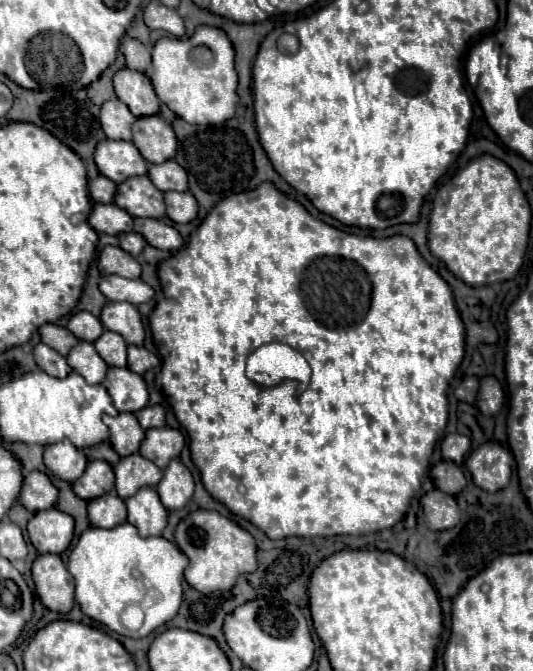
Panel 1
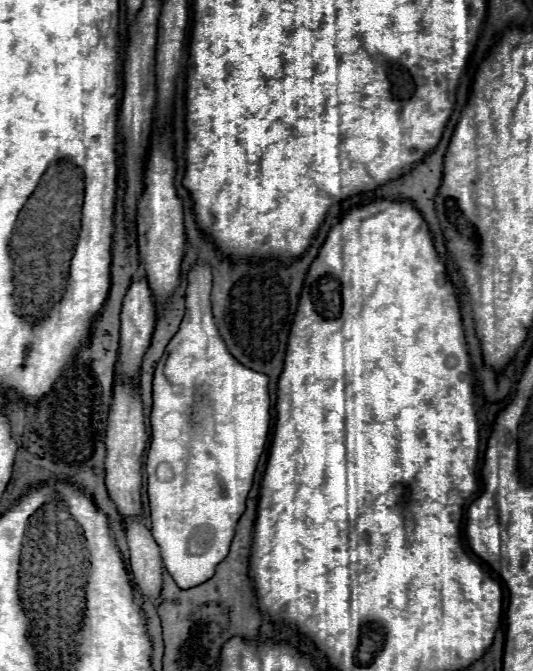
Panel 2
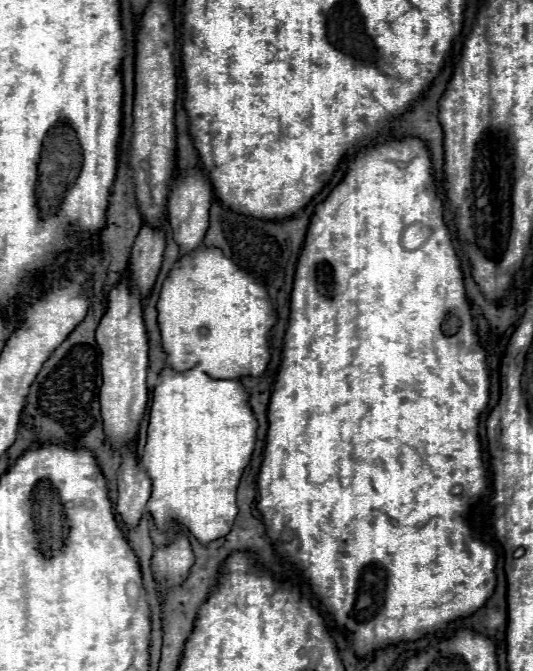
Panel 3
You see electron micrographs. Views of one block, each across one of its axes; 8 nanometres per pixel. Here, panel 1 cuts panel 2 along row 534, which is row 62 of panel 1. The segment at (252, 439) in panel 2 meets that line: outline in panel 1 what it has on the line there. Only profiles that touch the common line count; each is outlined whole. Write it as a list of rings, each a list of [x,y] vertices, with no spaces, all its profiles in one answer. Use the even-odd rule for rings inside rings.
[[[198,26],[190,38],[162,38],[152,50],[152,86],[176,116],[190,124],[222,124],[234,116],[238,104],[238,76],[234,70],[234,48],[228,36],[210,26]]]

